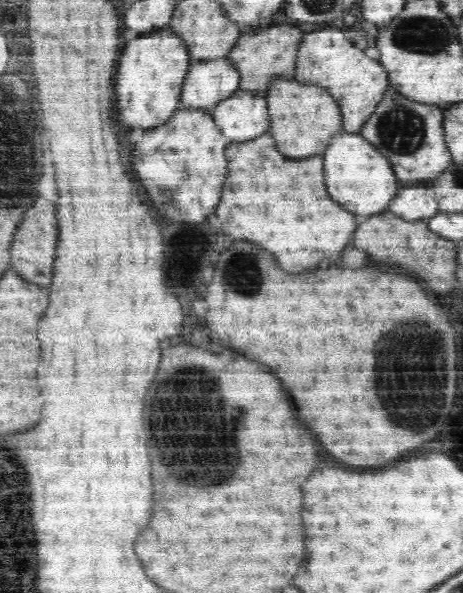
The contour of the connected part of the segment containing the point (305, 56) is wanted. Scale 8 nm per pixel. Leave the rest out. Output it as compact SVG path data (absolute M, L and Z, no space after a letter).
M321 28L317 32L307 34L305 38L302 38L298 52L295 80L319 82L317 86L329 88L329 94L341 106L343 130L361 132L361 126L373 114L377 108L377 102L381 102L385 90L390 86L385 68L377 60L367 58L363 50L355 48L355 44L349 42L345 32L339 28Z

